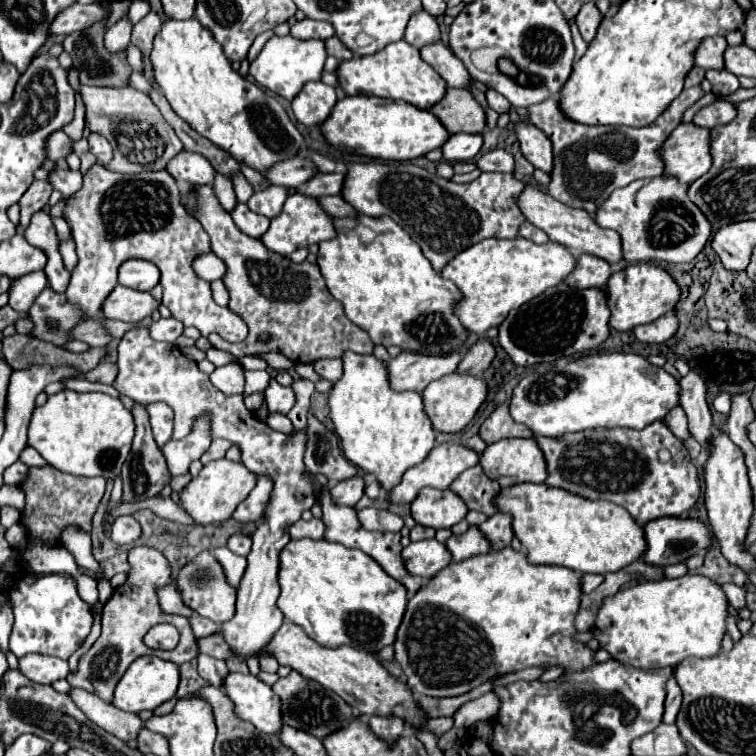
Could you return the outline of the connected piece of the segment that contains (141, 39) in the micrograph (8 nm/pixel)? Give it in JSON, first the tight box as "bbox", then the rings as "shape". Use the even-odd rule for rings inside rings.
{"bbox":[132,12,162,90],"shape":[[[148,12],[132,28],[132,44],[136,44],[142,50],[142,54],[144,54],[144,76],[146,76],[146,80],[152,82],[154,90],[160,90],[160,88],[156,86],[156,80],[154,80],[154,74],[152,74],[150,52],[152,52],[152,38],[156,38],[156,34],[160,32],[160,26],[162,26],[162,20],[154,12]]]}

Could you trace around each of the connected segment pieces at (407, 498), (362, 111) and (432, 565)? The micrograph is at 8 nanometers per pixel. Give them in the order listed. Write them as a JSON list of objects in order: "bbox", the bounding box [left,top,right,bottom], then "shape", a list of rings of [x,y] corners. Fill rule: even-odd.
[{"bbox":[390,442,480,504],"shape":[[[450,442],[438,444],[436,448],[432,448],[432,452],[422,464],[410,468],[402,476],[402,482],[396,486],[396,490],[392,490],[390,498],[392,502],[404,504],[404,502],[412,502],[424,486],[444,490],[466,468],[476,466],[478,458],[480,458],[478,452],[474,452],[472,448],[460,442],[458,444],[450,444]]]},{"bbox":[320,96,448,160],"shape":[[[346,96],[336,102],[332,118],[320,126],[326,142],[340,150],[356,152],[358,156],[380,160],[412,160],[440,148],[448,140],[446,128],[428,110],[420,110],[406,102],[382,100],[374,96]]]},{"bbox":[402,540,452,578],"shape":[[[438,540],[410,542],[410,546],[404,548],[402,558],[404,558],[406,570],[422,578],[436,576],[452,562],[452,554],[448,554],[448,548]]]}]

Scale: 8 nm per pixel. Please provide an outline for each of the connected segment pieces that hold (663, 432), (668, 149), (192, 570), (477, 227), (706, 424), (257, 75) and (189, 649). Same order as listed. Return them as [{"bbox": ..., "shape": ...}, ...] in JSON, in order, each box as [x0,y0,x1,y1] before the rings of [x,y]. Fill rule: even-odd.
[{"bbox":[536,420,700,526],"shape":[[[656,420],[654,424],[642,430],[596,428],[596,430],[584,430],[580,434],[562,434],[562,438],[536,438],[536,442],[540,450],[544,450],[544,458],[548,466],[548,478],[546,478],[548,486],[564,488],[568,492],[574,492],[578,496],[592,498],[592,500],[600,498],[600,500],[614,502],[626,508],[640,526],[646,526],[650,520],[656,520],[662,516],[684,516],[700,496],[698,472],[690,462],[690,456],[682,440],[672,436],[672,432],[662,420]],[[660,450],[670,452],[670,462],[660,462],[658,458]]]},{"bbox":[660,122,712,182],"shape":[[[686,122],[686,124],[680,124],[670,136],[668,140],[664,142],[660,154],[664,158],[664,174],[670,174],[670,176],[676,176],[680,178],[680,182],[694,182],[696,178],[704,176],[706,170],[712,166],[712,156],[710,156],[710,130],[708,128],[702,128],[702,126],[696,126],[694,122]]]},{"bbox":[176,552,236,624],"shape":[[[202,552],[198,554],[194,560],[190,560],[178,574],[176,578],[176,588],[182,594],[182,600],[186,606],[190,606],[194,612],[198,612],[200,616],[216,622],[216,624],[224,624],[232,618],[234,614],[234,604],[236,604],[236,590],[232,586],[226,584],[222,566],[216,562],[216,558],[210,552]]]},{"bbox":[342,162,526,272],"shape":[[[388,162],[388,164],[350,164],[348,176],[344,182],[342,196],[348,200],[358,212],[380,218],[390,216],[394,222],[398,222],[414,242],[422,248],[424,256],[430,260],[432,268],[436,272],[442,272],[442,268],[462,250],[478,244],[484,238],[514,238],[518,236],[518,228],[526,220],[522,210],[518,208],[518,196],[526,184],[522,180],[516,180],[514,174],[480,174],[474,182],[468,184],[456,184],[452,180],[440,178],[438,174],[432,174],[420,166],[404,164],[404,162]]]},{"bbox":[680,372,712,450],"shape":[[[690,372],[680,378],[680,386],[680,400],[684,412],[688,414],[690,432],[702,444],[702,448],[708,450],[708,442],[712,436],[712,412],[706,402],[706,382],[698,372]]]},{"bbox":[250,36,326,100],"shape":[[[272,36],[260,54],[252,60],[250,64],[250,76],[264,88],[272,90],[274,94],[292,100],[298,90],[308,82],[308,80],[320,80],[320,72],[324,68],[326,60],[326,50],[322,40],[300,40],[288,36]]]},{"bbox":[66,546,198,702],"shape":[[[134,546],[128,550],[128,564],[130,564],[130,570],[126,574],[126,582],[120,584],[118,588],[114,588],[114,594],[106,602],[106,610],[102,612],[100,638],[92,644],[92,648],[86,654],[80,656],[78,672],[68,674],[68,678],[66,678],[74,688],[82,688],[86,692],[92,692],[106,702],[110,702],[118,680],[122,678],[122,674],[128,670],[128,666],[136,658],[152,654],[152,656],[160,656],[164,660],[170,660],[174,664],[184,664],[184,662],[190,662],[198,656],[196,638],[192,634],[192,626],[190,626],[188,618],[176,616],[176,614],[166,614],[158,604],[158,588],[174,584],[170,562],[162,556],[162,552],[158,552],[154,548]],[[162,622],[176,626],[180,632],[180,642],[174,650],[152,650],[144,644],[146,632],[152,626],[162,624]]]}]

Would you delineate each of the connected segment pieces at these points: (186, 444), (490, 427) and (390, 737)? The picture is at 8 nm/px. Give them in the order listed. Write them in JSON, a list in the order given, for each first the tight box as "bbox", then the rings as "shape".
[{"bbox":[162,418,212,476],"shape":[[[200,418],[196,426],[192,426],[190,434],[182,440],[170,440],[168,444],[162,446],[162,452],[166,456],[168,468],[172,476],[182,476],[188,474],[190,462],[198,460],[208,446],[212,444],[212,436],[208,434],[208,418]]]},{"bbox":[480,402,534,444],"shape":[[[504,402],[484,420],[484,424],[480,426],[480,436],[488,444],[492,444],[502,438],[532,438],[534,434],[526,426],[520,426],[518,422],[512,420],[508,402]]]},{"bbox":[370,716,404,746],"shape":[[[372,716],[370,718],[370,728],[376,734],[376,738],[384,740],[388,746],[394,746],[398,738],[404,734],[404,722],[400,718],[380,718]]]}]

